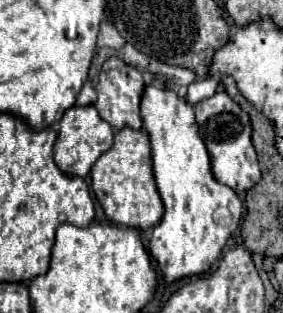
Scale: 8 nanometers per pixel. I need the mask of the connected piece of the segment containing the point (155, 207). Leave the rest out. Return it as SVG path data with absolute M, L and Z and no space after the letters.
M122 128L116 134L116 144L112 144L112 148L94 162L90 172L90 184L102 210L116 224L146 230L150 226L156 226L160 222L160 216L164 214L164 204L156 190L152 148L146 130Z

